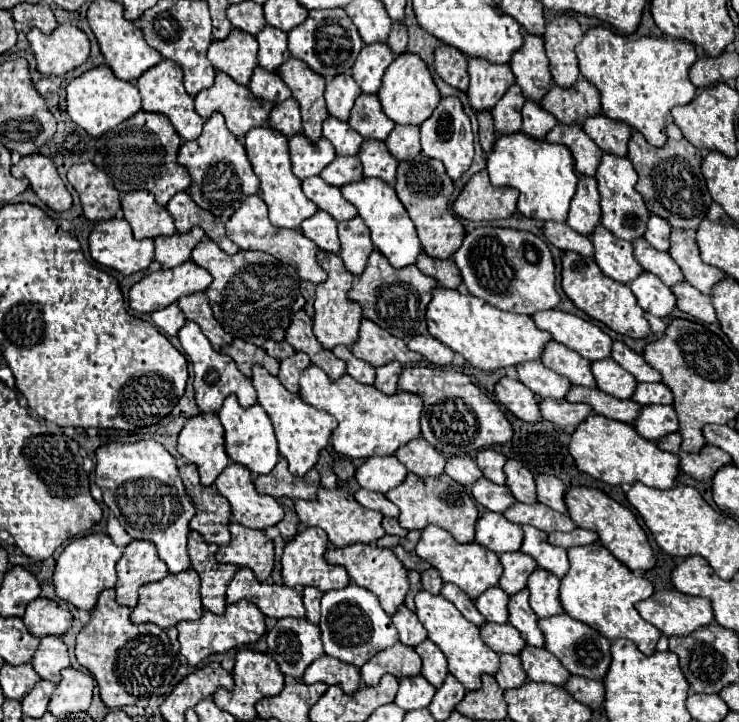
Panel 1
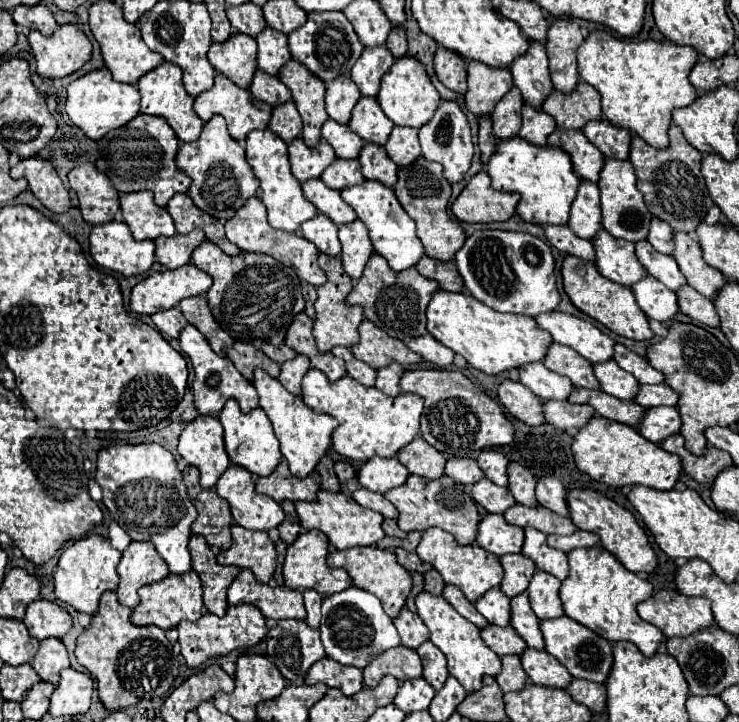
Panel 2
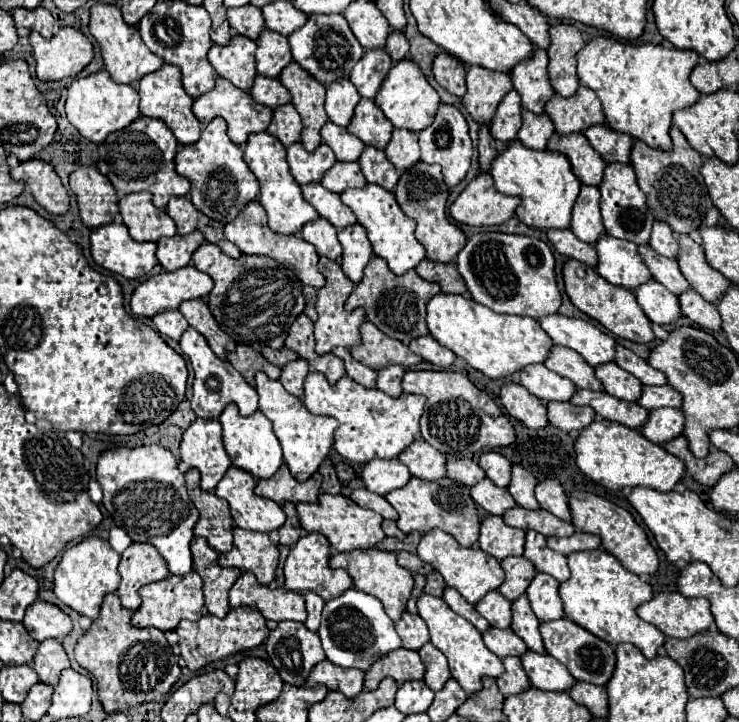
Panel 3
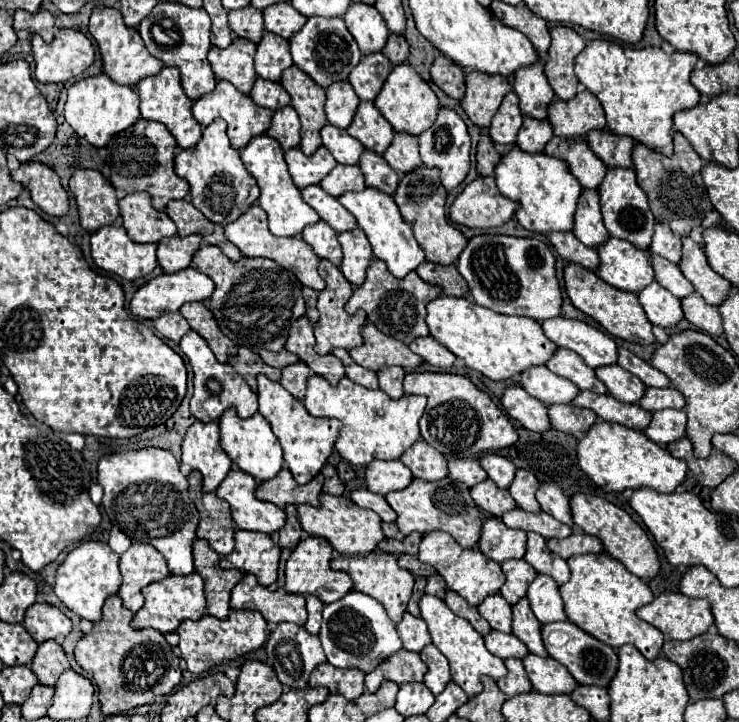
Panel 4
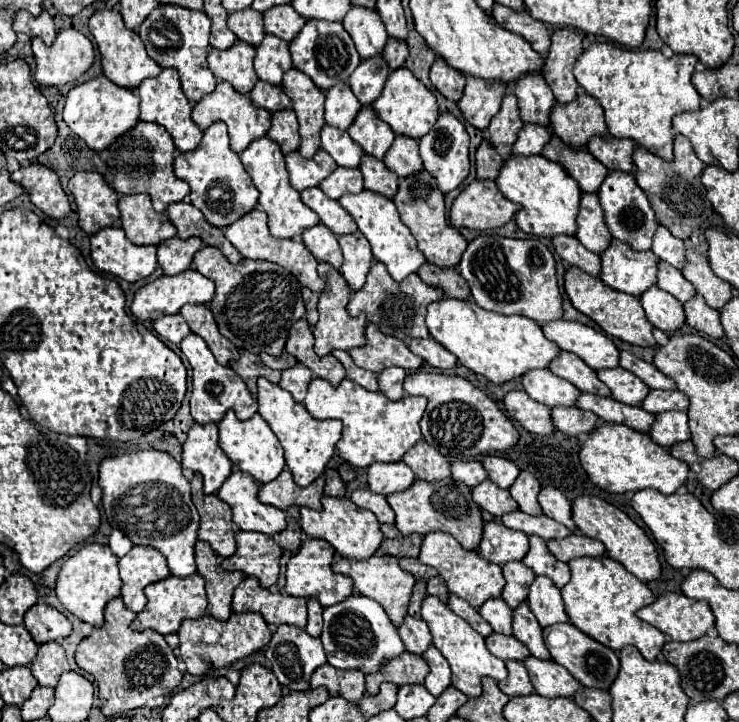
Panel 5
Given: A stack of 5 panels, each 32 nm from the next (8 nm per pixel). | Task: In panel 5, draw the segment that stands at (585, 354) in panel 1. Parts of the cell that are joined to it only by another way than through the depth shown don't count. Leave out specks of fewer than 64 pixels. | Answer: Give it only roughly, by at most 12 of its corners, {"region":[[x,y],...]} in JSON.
{"region":[[562,318],[542,324],[548,340],[592,370],[618,366],[602,330]]}

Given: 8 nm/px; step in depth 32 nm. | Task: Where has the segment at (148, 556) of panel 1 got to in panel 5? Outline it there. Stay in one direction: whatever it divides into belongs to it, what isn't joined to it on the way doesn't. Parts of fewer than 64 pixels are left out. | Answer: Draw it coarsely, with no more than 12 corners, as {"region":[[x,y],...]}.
{"region":[[132,546],[120,558],[122,600],[146,606],[144,588],[170,576],[156,548]]}

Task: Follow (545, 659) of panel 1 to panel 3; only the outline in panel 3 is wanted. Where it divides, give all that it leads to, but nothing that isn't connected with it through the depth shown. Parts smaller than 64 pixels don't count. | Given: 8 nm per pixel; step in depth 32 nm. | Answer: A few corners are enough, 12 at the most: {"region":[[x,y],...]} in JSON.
{"region":[[528,650],[522,666],[540,690],[566,692],[572,674],[550,654]]}

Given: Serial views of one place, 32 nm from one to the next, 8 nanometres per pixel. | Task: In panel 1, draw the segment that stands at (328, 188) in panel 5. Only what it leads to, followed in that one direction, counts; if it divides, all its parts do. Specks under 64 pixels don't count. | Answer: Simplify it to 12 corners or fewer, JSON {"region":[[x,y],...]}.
{"region":[[336,156],[320,174],[344,186],[362,178],[358,156]]}

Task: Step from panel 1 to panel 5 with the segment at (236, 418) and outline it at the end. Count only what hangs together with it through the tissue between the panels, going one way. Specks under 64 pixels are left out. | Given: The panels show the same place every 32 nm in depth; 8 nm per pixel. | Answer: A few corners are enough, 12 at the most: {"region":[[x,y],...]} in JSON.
{"region":[[260,414],[220,420],[220,448],[266,484],[284,468],[282,446]]}

